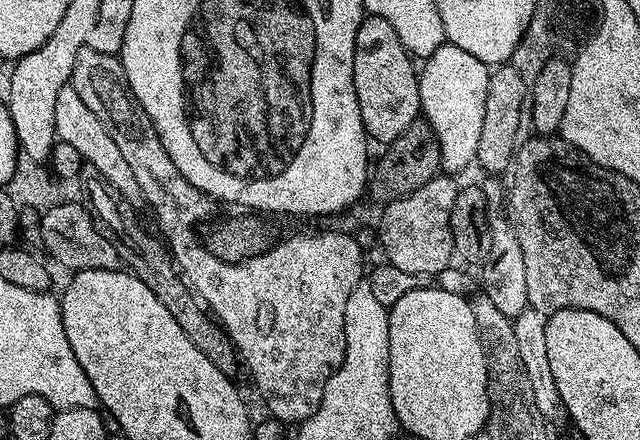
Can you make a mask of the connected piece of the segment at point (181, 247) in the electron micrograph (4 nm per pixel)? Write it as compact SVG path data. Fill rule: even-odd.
M90 46L81 47L75 56L75 64L71 67L71 84L75 92L79 92L83 104L87 104L87 108L91 108L91 112L95 112L99 120L103 120L103 128L111 132L111 140L115 140L119 152L127 159L131 173L135 180L139 180L144 201L149 201L149 206L161 225L160 233L173 255L182 279L228 334L244 369L245 366L249 369L249 374L269 409L266 411L278 422L306 422L315 408L319 408L319 400L323 400L323 388L327 388L327 380L337 371L339 364L343 364L343 316L347 312L347 300L351 297L351 288L355 288L355 284L363 280L367 270L360 244L353 239L352 233L340 234L337 230L325 230L322 234L293 234L282 242L274 241L264 254L254 254L244 262L219 260L219 256L210 254L205 247L202 235L197 235L197 225L207 221L213 214L214 199L195 188L195 184L191 184L187 176L179 172L179 168L175 168L175 160L167 156L167 148L163 148L147 112L133 95L120 57L99 52Z

